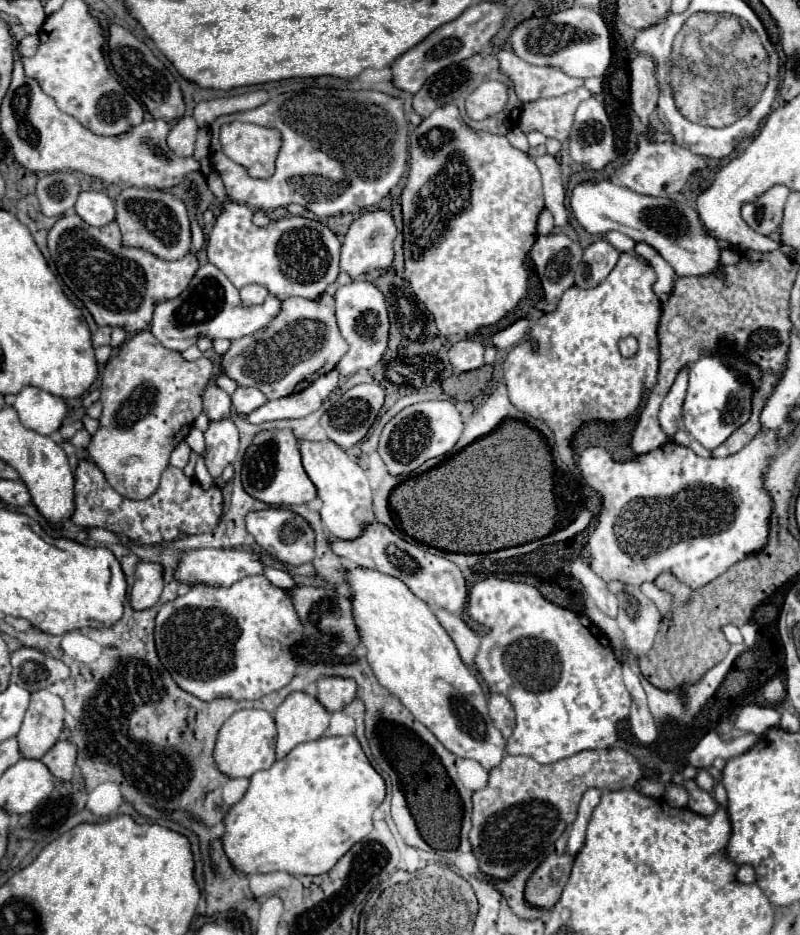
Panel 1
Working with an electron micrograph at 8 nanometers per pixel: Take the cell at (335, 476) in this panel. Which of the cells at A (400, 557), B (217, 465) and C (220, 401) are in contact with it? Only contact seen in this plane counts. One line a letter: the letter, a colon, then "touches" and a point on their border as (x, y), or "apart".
A: touches (351, 539)
B: apart
C: apart

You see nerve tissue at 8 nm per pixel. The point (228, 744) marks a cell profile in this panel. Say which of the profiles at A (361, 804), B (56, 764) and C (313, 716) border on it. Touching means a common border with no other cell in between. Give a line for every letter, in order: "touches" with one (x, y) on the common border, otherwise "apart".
A: touches (261, 770)
B: apart
C: touches (275, 736)

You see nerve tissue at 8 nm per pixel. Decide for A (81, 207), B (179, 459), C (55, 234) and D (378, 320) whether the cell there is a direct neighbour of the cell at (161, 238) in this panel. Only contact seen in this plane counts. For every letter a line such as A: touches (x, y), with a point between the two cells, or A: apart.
A: touches (115, 207)
B: apart
C: touches (146, 250)
D: apart

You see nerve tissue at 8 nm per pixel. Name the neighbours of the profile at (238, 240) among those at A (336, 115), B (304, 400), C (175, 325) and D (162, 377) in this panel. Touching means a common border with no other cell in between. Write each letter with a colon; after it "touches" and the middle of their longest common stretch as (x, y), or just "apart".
A: touches (241, 203)
B: apart
C: touches (223, 273)
D: apart

